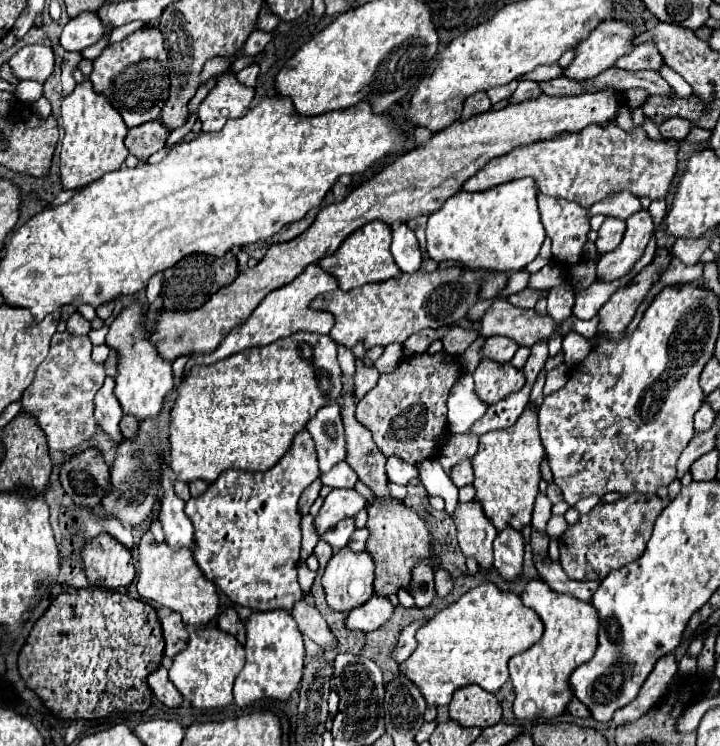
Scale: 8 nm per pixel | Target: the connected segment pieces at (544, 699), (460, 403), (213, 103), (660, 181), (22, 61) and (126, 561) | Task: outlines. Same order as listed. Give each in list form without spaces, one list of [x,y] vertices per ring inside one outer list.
[[[543,580],[529,582],[521,600],[543,620],[545,632],[537,644],[509,660],[509,674],[515,690],[513,714],[519,720],[551,720],[561,716],[573,698],[573,690],[569,690],[569,674],[573,674],[581,662],[589,662],[597,650],[597,612],[587,602],[557,594]]]
[[[465,372],[461,374],[461,380],[457,380],[457,386],[453,386],[453,390],[449,392],[447,408],[449,426],[455,434],[469,432],[471,424],[485,414],[487,404],[477,398],[477,394],[473,392],[473,380],[467,378]]]
[[[225,72],[217,76],[215,86],[209,90],[207,98],[201,102],[197,116],[203,122],[203,130],[221,130],[229,118],[239,118],[249,108],[255,90],[241,86],[235,72]]]
[[[613,120],[605,126],[587,126],[581,134],[557,134],[553,142],[519,146],[501,158],[493,158],[463,184],[463,190],[481,192],[503,182],[531,176],[537,180],[541,194],[571,200],[583,208],[591,208],[595,202],[601,202],[619,190],[629,190],[637,198],[647,196],[651,200],[661,200],[669,194],[677,174],[677,154],[679,140],[653,142],[641,126],[633,126],[627,132]]]
[[[33,44],[17,50],[11,56],[9,66],[19,80],[35,80],[43,84],[53,74],[53,62],[55,62],[55,54],[49,46]]]
[[[101,532],[83,546],[81,560],[87,580],[95,588],[117,590],[129,586],[135,576],[129,548],[119,544],[107,532]]]

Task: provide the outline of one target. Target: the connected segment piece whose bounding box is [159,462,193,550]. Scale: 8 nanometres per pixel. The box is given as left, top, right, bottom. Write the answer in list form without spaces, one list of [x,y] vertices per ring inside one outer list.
[[[165,462],[165,470],[161,472],[161,506],[159,506],[159,522],[165,532],[165,542],[169,548],[177,550],[193,544],[193,526],[185,516],[185,502],[177,498],[171,482],[173,470]]]

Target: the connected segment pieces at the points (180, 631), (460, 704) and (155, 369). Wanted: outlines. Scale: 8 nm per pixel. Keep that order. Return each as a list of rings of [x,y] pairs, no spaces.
[[[169,614],[169,616],[161,618],[161,628],[163,628],[163,638],[165,638],[165,652],[163,652],[163,656],[167,660],[173,660],[181,650],[185,650],[189,632],[183,626],[179,614]]]
[[[469,684],[453,692],[449,716],[451,720],[457,720],[461,726],[487,728],[501,720],[501,706],[495,694],[485,692],[477,684]]]
[[[131,304],[123,308],[123,312],[113,320],[107,334],[107,344],[119,354],[119,372],[115,376],[115,396],[123,408],[123,414],[135,416],[139,422],[147,418],[157,418],[161,406],[165,406],[165,398],[169,390],[173,390],[173,374],[171,364],[165,362],[153,344],[149,342],[149,332],[143,328],[143,312],[141,304]]]

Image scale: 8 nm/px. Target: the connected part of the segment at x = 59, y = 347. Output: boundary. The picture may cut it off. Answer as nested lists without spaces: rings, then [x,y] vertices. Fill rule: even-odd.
[[[55,332],[51,338],[49,356],[39,364],[31,386],[25,390],[23,410],[37,416],[37,424],[47,436],[51,452],[67,452],[69,448],[89,440],[95,434],[93,398],[103,386],[105,368],[91,358],[91,340],[87,336],[73,336],[69,332]]]

